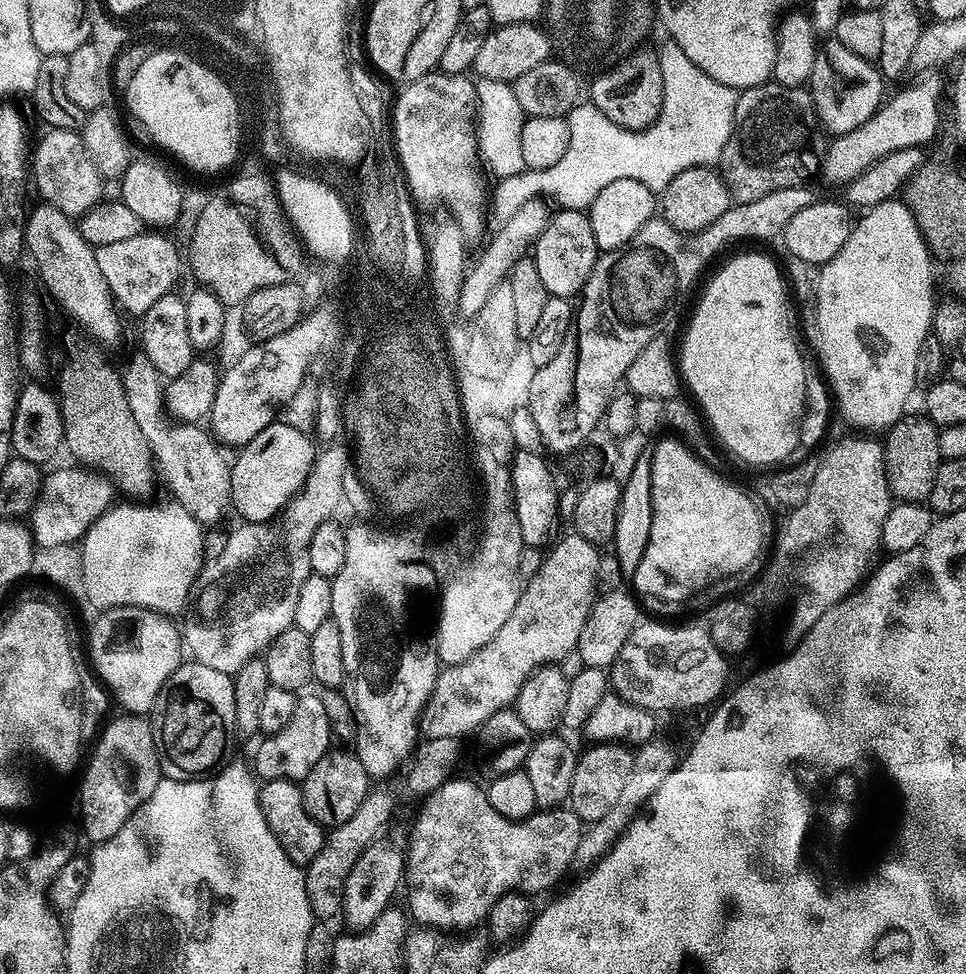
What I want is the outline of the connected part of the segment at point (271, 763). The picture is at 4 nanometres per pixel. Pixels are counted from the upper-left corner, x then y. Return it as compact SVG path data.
M308 694L297 695L294 715L290 717L290 723L282 726L282 730L278 730L273 736L264 736L259 741L261 744L256 748L256 768L254 767L254 772L261 781L294 780L302 782L306 778L306 774L310 774L310 770L314 770L314 762L318 762L318 758L322 758L330 750L331 744L328 743L333 743L334 737L332 735L332 723L326 714L323 695L304 695Z

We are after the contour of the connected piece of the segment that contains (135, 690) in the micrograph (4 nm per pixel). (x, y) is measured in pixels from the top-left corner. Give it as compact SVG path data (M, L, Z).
M123 604L122 606L118 606L117 608L105 608L103 611L99 613L100 616L96 621L92 624L92 629L88 632L88 652L92 655L92 664L96 667L96 672L99 679L102 681L105 689L110 693L111 699L113 701L116 700L121 704L123 711L128 714L148 714L151 713L152 707L154 706L154 702L158 698L158 694L162 690L162 686L166 686L166 682L169 678L174 674L174 670L180 667L182 663L182 657L180 657L180 652L182 656L182 632L178 627L177 621L176 624L171 615L156 611L153 608L140 608L138 605L134 604Z

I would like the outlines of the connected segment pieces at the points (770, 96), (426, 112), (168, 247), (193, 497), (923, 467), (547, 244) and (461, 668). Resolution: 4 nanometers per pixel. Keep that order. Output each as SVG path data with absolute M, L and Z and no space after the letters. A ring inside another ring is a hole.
M769 82L743 89L736 97L732 133L718 161L720 177L724 180L724 185L732 195L733 201L745 204L758 198L766 198L766 194L774 194L774 190L807 185L808 179L815 172L817 175L822 168L822 148L812 144L812 124L814 128L812 93L807 87L791 88Z
M445 70L430 72L412 81L403 89L404 93L396 100L394 117L394 139L396 154L404 168L406 187L411 199L424 208L444 207L456 219L455 227L465 237L476 236L484 228L486 205L490 200L490 184L484 181L486 168L478 143L478 105L476 86L464 76L451 76Z
M145 230L134 238L125 238L122 242L110 242L110 246L96 248L98 266L106 278L106 286L110 286L112 299L125 313L127 313L126 311L133 312L133 317L143 316L146 310L150 310L150 306L154 306L154 302L158 302L158 298L169 295L175 289L172 287L175 286L176 279L180 276L180 264L182 268L181 249L179 252L164 236L167 235Z
M136 354L128 373L125 371L122 377L135 421L141 426L142 434L152 448L159 479L168 480L168 488L172 491L171 499L181 504L200 525L219 525L216 523L230 512L232 503L232 469L229 457L226 458L220 453L221 445L214 439L211 431L204 429L203 432L199 423L164 424L165 417L159 411L156 413L148 409L155 400L157 403L157 389L161 387L162 380L156 375L154 366L150 366L150 362L142 354ZM152 388L156 388L156 392Z
M905 414L887 429L882 440L884 465L888 488L897 501L924 502L927 501L930 490L934 490L934 477L938 475L938 466L942 459L938 450L939 433L940 429L923 414Z
M566 208L549 219L548 225L534 245L534 259L538 266L538 275L546 285L549 296L579 297L584 283L596 265L598 249L594 242L594 230L590 230L590 218L587 211Z
M575 534L558 540L547 549L538 574L527 577L510 618L502 622L498 634L494 634L494 638L490 638L486 646L470 654L470 658L447 665L441 671L430 698L424 703L424 713L420 715L421 731L425 737L464 738L467 737L467 732L475 733L486 722L486 718L490 718L490 714L498 714L504 708L515 705L530 674L540 668L559 665L560 660L566 658L566 654L576 651L578 634L582 634L582 626L586 626L586 618L598 595L596 571L600 565L600 552L597 545L586 542L586 538Z

